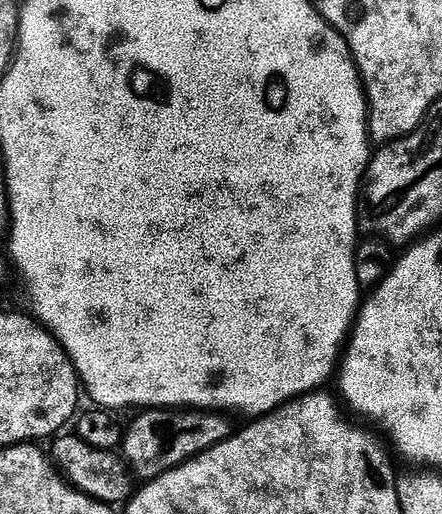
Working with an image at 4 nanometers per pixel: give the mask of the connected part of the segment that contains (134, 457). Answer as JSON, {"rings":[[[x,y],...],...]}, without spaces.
{"rings":[[[142,410],[135,416],[130,425],[125,425],[120,452],[131,473],[142,482],[152,481],[204,454],[232,432],[225,415],[209,410]]]}

